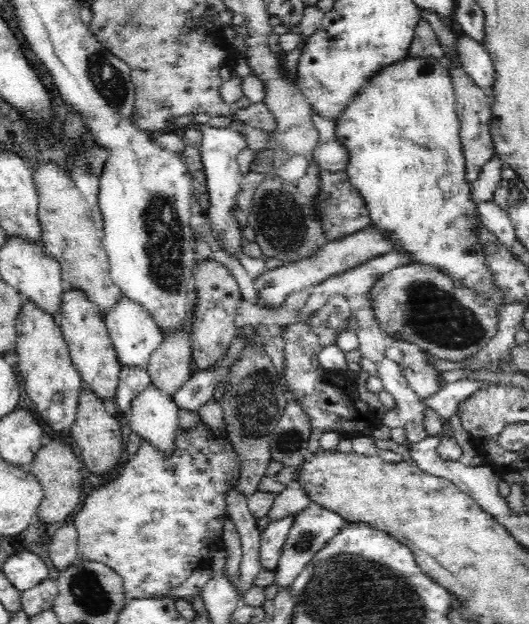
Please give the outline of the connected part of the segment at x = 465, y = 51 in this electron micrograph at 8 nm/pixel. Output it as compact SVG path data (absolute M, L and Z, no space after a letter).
M465 34L457 36L457 52L460 65L465 73L477 84L492 94L492 86L495 84L495 68L489 52L482 46L469 39Z

